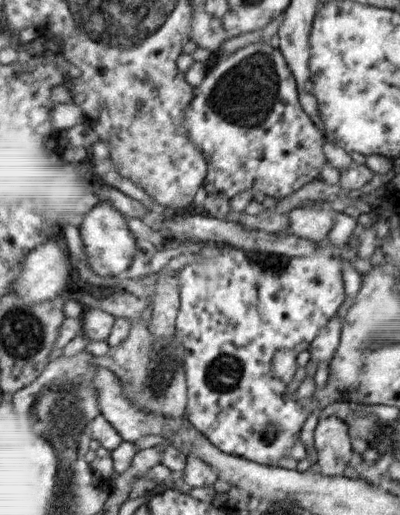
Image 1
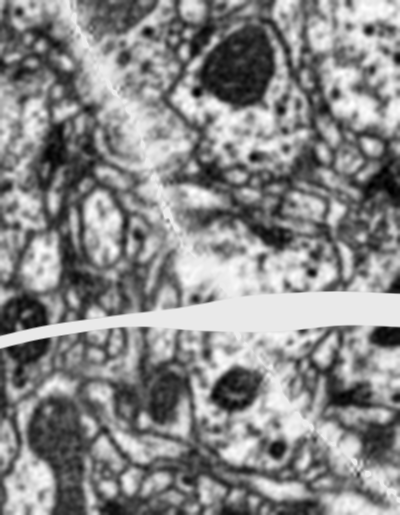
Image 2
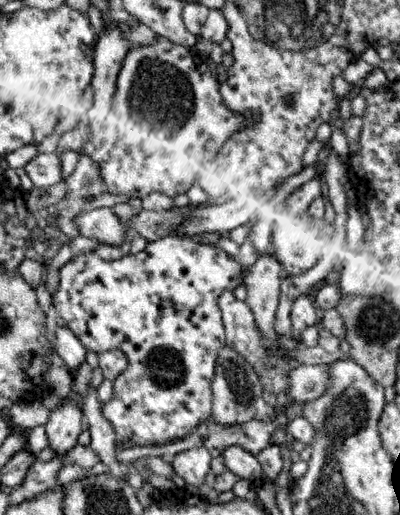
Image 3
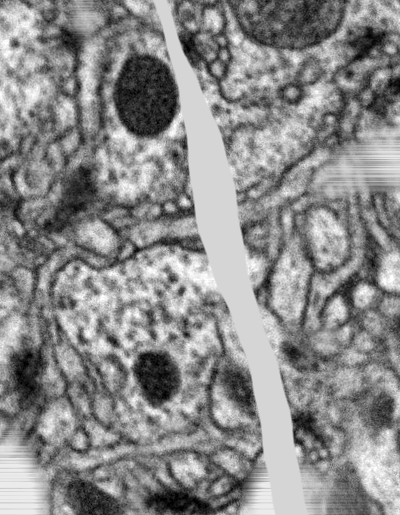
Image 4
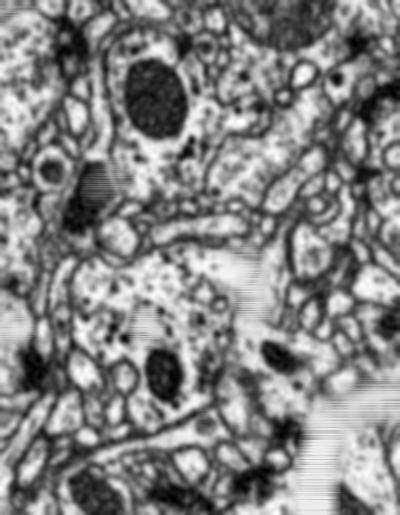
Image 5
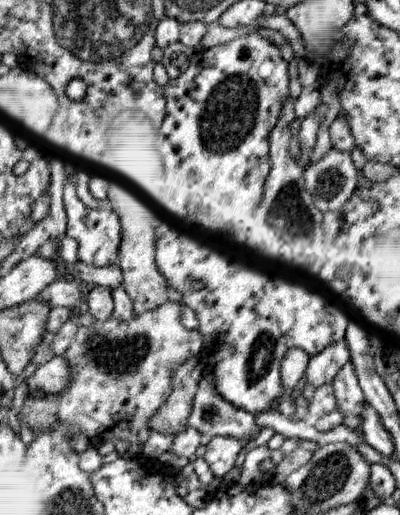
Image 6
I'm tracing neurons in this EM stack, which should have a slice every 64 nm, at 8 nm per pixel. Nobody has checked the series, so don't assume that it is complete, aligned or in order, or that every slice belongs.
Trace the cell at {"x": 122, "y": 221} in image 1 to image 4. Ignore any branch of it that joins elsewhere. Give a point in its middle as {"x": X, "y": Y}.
{"x": 326, "y": 235}

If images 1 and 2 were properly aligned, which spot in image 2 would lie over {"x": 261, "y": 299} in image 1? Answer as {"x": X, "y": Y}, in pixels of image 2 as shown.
{"x": 264, "y": 269}

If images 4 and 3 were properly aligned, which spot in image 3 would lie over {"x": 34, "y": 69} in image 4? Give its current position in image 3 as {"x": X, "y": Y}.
{"x": 52, "y": 80}

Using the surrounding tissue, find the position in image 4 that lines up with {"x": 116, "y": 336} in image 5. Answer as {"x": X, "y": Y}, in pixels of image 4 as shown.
{"x": 102, "y": 337}

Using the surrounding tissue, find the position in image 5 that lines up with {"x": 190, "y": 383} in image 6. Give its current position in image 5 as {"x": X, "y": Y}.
{"x": 224, "y": 395}

